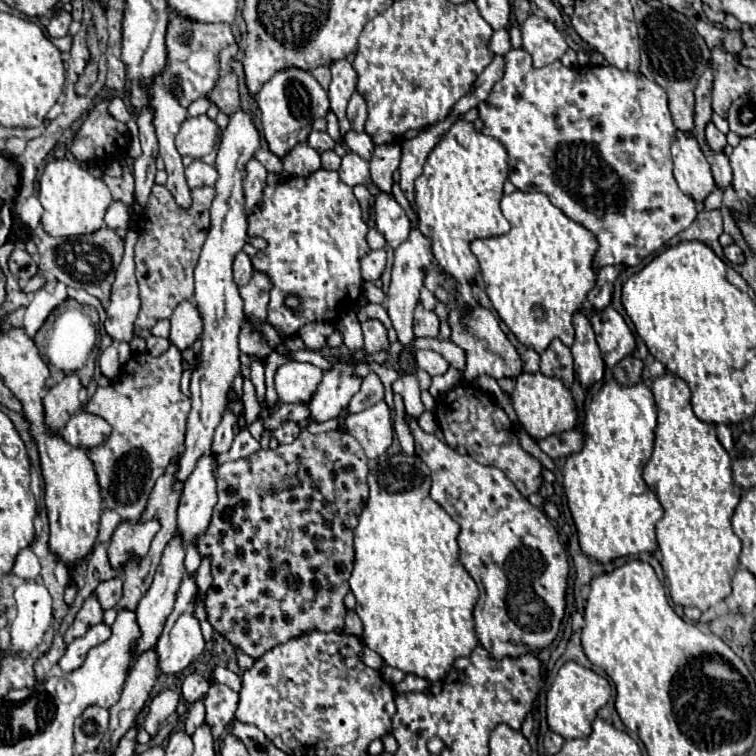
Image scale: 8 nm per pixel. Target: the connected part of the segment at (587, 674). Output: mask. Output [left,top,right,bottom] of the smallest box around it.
[547,662,611,738]

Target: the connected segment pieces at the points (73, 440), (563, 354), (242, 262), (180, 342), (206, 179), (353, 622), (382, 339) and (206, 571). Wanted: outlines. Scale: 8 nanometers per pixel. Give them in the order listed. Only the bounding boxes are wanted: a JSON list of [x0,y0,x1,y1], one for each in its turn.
[[61,410,111,448],[541,340,575,388],[233,252,253,286],[169,300,203,352],[185,160,217,188],[345,610,363,636],[361,320,389,354],[197,556,213,594]]

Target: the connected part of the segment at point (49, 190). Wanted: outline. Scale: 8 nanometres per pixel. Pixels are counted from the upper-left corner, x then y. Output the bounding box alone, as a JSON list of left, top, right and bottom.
[39,160,113,236]

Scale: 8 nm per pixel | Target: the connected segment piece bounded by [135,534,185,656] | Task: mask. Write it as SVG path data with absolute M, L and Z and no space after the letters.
M175 534L165 550L163 550L163 556L161 556L161 564L155 572L155 578L153 578L153 584L151 588L147 590L147 594L141 598L139 606L137 606L137 622L139 622L139 628L141 628L141 638L135 642L135 656L139 656L141 652L153 648L157 644L157 638L161 636L161 628L165 626L165 620L169 616L169 612L173 610L173 604L175 604L175 594L177 594L177 588L185 576L185 542L179 534Z

